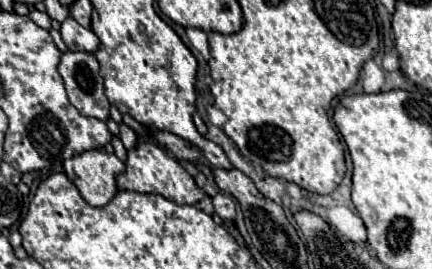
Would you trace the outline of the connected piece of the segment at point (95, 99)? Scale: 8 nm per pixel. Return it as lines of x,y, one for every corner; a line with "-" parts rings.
65,52
61,56
59,74
69,102
79,110
79,114
107,122
111,104
103,94
103,78
95,56
87,52

